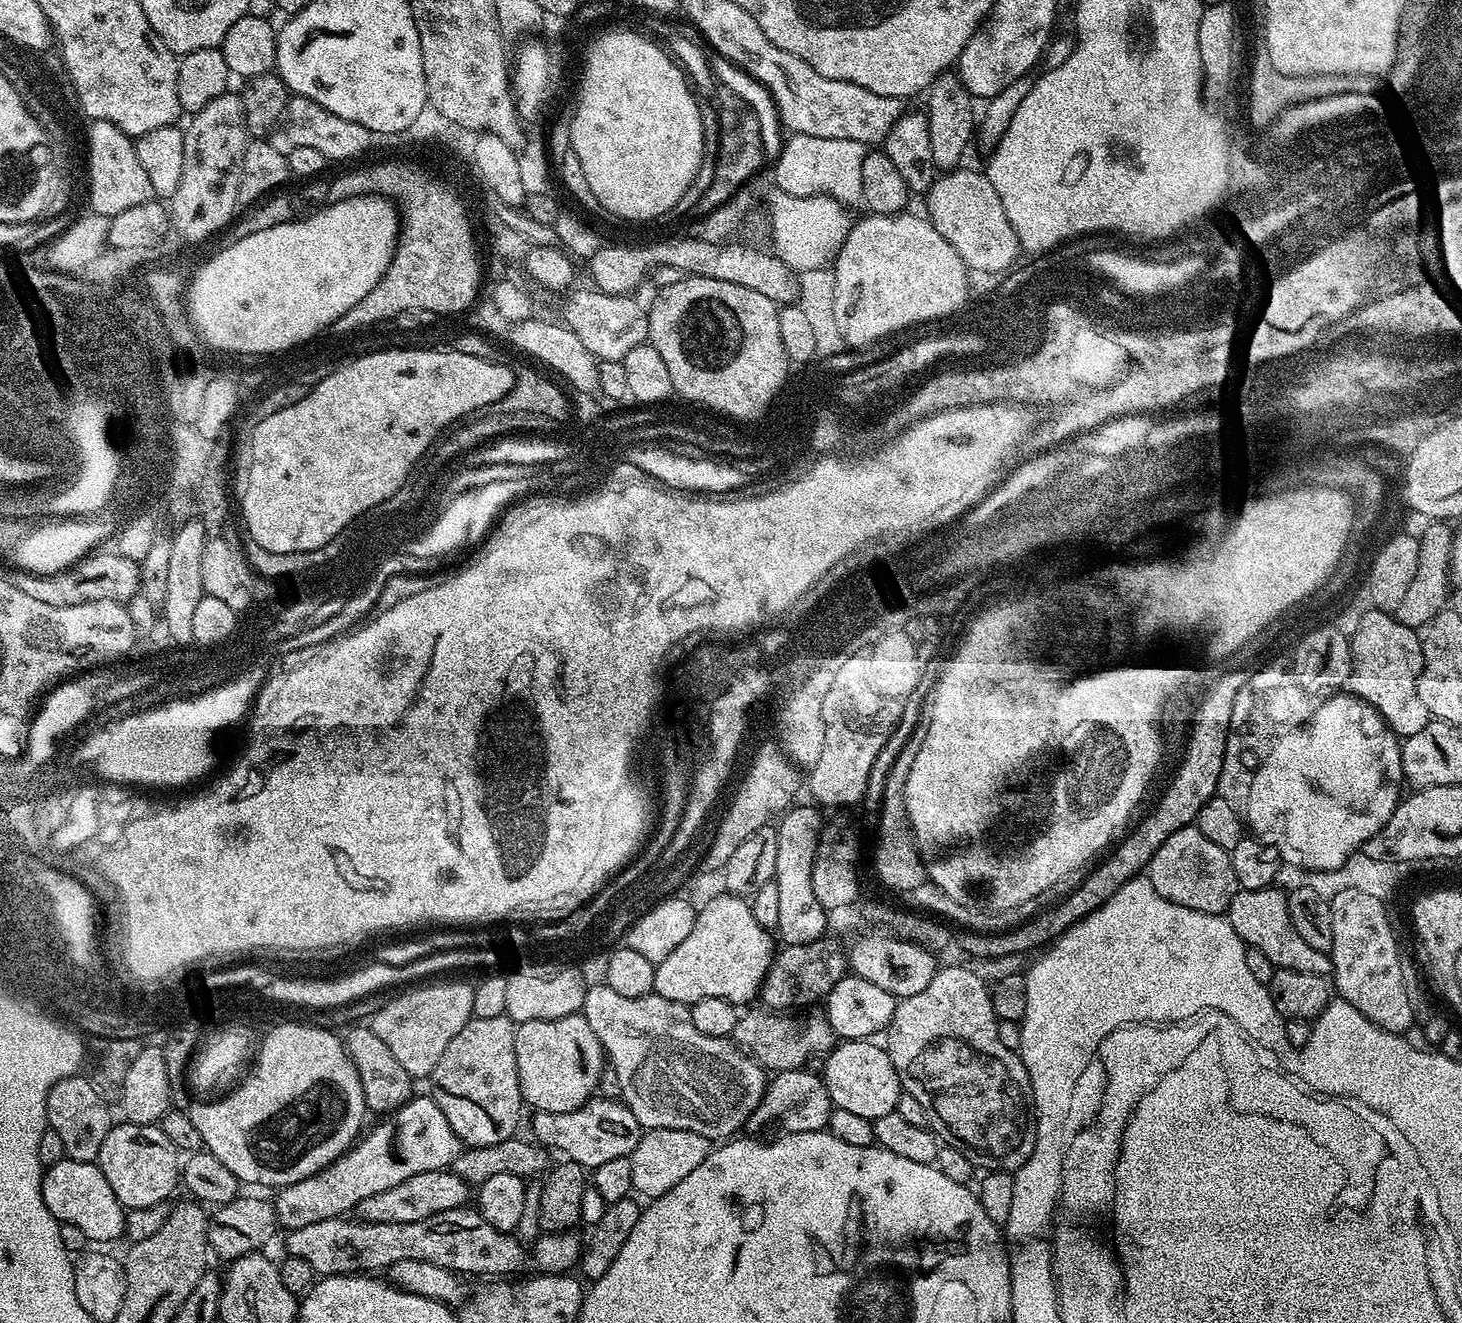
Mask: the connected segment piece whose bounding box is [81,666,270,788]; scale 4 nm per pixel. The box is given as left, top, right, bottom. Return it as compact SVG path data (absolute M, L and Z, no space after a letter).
M258 666L240 680L227 681L205 692L188 695L186 702L175 697L164 704L138 713L129 713L125 722L108 728L84 746L81 761L87 767L97 766L104 775L120 784L147 788L151 783L178 784L188 776L198 776L208 768L208 732L216 724L227 724L232 716L240 716L250 704L255 703L269 677L268 666Z

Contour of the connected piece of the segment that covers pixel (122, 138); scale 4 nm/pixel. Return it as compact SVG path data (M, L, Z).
M94 120L88 127L88 178L94 187L94 198L88 204L89 209L111 218L128 208L153 201L156 195L146 169L138 161L135 141L112 122Z

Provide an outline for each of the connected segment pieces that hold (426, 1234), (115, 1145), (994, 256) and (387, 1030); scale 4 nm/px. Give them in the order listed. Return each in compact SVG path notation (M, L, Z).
M465 1206L446 1210L442 1214L434 1214L422 1222L366 1222L359 1218L335 1216L322 1222L314 1222L310 1226L298 1226L287 1233L284 1240L284 1252L294 1258L306 1258L310 1266L314 1266L317 1277L351 1276L353 1274L376 1274L396 1262L406 1259L420 1259L436 1266L448 1268L450 1271L468 1276L492 1276L488 1278L504 1278L519 1266L519 1257L524 1246L515 1235L494 1230L490 1222L482 1218L475 1207Z
M113 1123L112 1129L102 1142L98 1163L106 1182L110 1182L110 1190L114 1190L114 1198L118 1198L118 1202L123 1204L125 1209L165 1203L169 1199L167 1196L175 1190L176 1184L178 1188L182 1180L182 1153L155 1124Z
M966 166L945 171L933 180L926 199L926 219L932 223L934 230L938 230L938 234L942 234L942 238L946 238L946 242L950 242L950 246L954 246L965 268L977 274L1001 274L1017 263L1016 255L1022 252L1020 240L1006 218L1006 210L1002 210L998 190L990 186L990 178L983 171L975 172Z
M428 984L425 988L412 988L393 1000L388 1000L370 1020L370 1026L382 1042L386 1042L387 1048L398 1058L398 1063L403 1066L413 1078L431 1077L432 1072L438 1066L442 1054L446 1054L446 1046L454 1042L454 1034L466 1026L466 1022L473 1019L472 1007L474 1006L473 985L469 984Z

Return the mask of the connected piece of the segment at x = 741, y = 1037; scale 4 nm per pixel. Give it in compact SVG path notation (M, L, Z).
M759 1010L737 1015L736 1025L730 1037L733 1044L742 1052L747 1052L761 1068L769 1073L789 1072L795 1068L803 1069L807 1060L823 1057L832 1051L838 1037L832 1031L827 1015L819 1011L807 1014L789 1014Z

